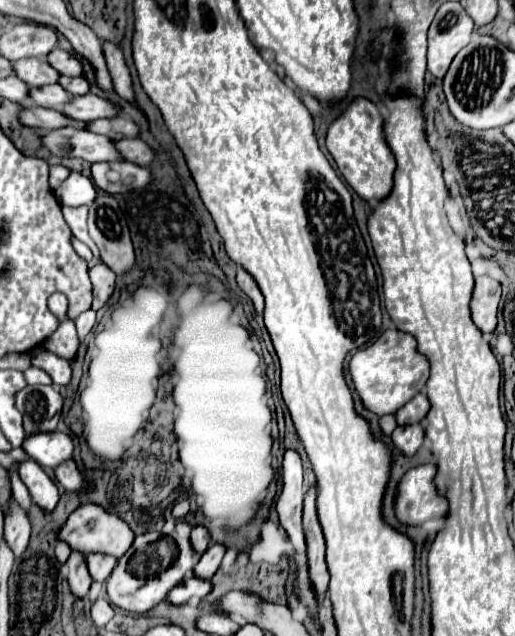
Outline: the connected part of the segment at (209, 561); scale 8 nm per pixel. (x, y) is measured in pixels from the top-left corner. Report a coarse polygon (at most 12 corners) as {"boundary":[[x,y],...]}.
{"boundary":[[210,545],[194,565],[194,575],[212,579],[224,557],[224,545]]}

